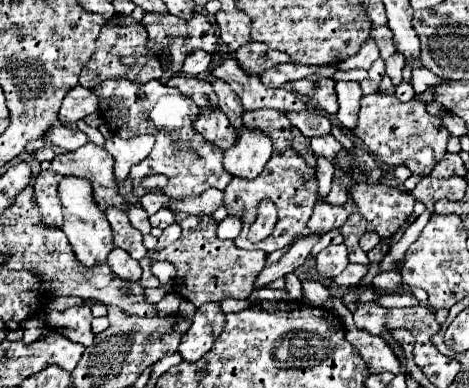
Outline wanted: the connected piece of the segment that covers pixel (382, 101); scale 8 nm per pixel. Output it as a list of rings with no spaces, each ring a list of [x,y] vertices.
[[[373,92],[361,98],[361,110],[353,134],[361,138],[369,152],[379,156],[389,166],[407,166],[413,174],[427,176],[433,166],[445,156],[449,130],[439,116],[427,112],[427,104],[421,100],[399,102],[395,94]]]

